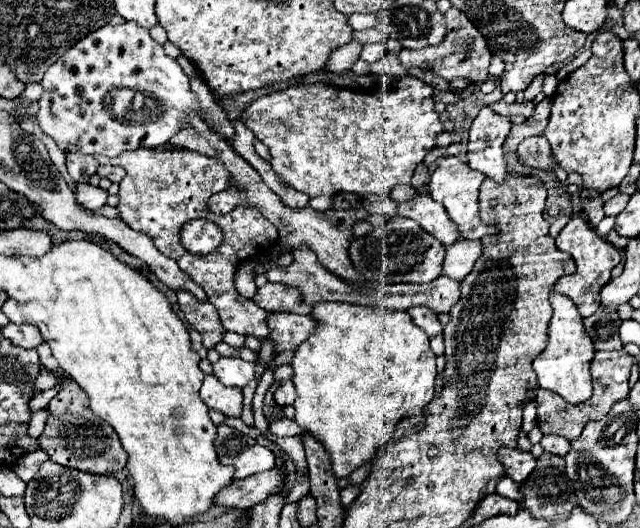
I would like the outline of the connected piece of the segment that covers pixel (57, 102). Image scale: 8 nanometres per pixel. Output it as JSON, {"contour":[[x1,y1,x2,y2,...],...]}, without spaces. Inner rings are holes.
{"contour":[[126,22,126,24,120,24,120,26,106,24,104,28,98,28,94,34,88,34,84,40,80,40,78,44,74,44,64,56,60,56,60,58,48,68,48,72,44,74,40,86,42,86,44,92,42,92,40,100,38,100,38,102,40,102,40,110,38,110,38,116,36,116,36,118,38,118,38,124,40,124,40,128,42,128,42,130,44,130,44,132,58,144,58,148,64,150,64,152,102,154,102,156,112,158,112,156,122,154,124,150,156,148,156,146,160,146,160,144,166,144,166,142,180,130,180,116,182,116,182,114,198,114,198,116,202,116,202,112,200,112,200,108,198,108,196,94,190,90,190,80,188,80,188,76,182,72,182,68,178,66,178,62,172,60,172,58,168,58,168,56,164,54,162,46,150,38,148,30,146,30,146,28,140,28,136,22],[118,88,130,88,130,90,134,90,134,92,142,92,142,94,136,94,136,96,140,96,140,104,136,104,136,106,132,104,132,106,126,110,126,114,124,114,122,120,120,120,120,116,116,116,116,114,110,110,110,104,106,102,106,100,110,100,110,92,112,92,112,90,118,90]]}

